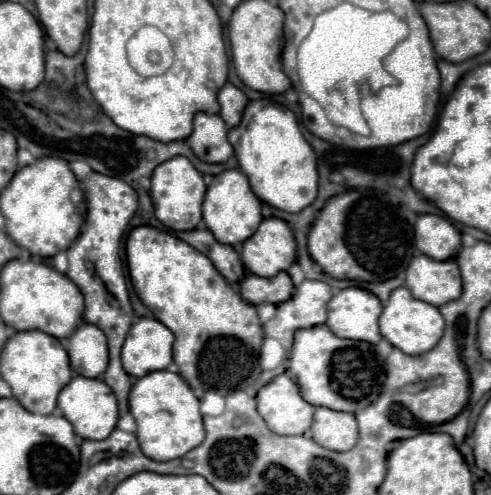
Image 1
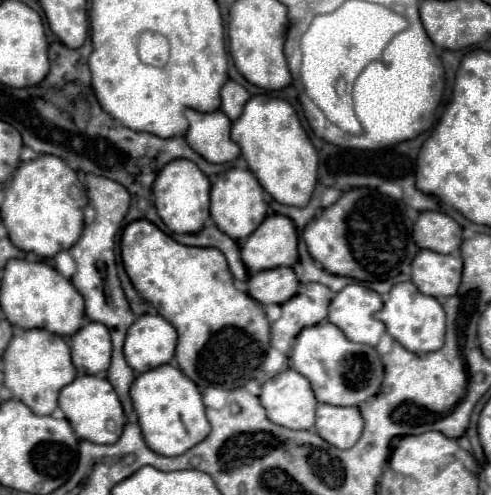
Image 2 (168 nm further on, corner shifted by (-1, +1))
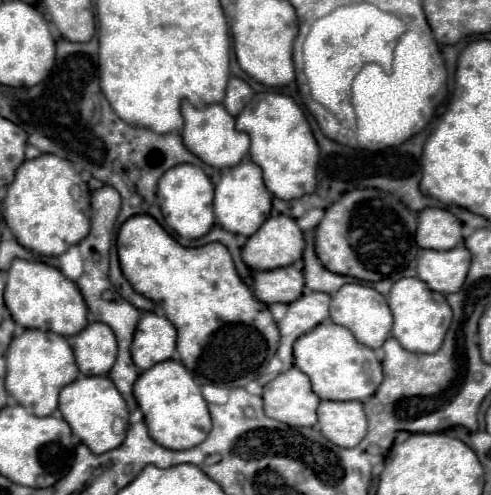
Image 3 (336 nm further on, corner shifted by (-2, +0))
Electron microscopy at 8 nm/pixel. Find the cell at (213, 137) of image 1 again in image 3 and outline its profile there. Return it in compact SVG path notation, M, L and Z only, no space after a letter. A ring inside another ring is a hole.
M184 100L182 116L184 116L184 128L182 128L184 146L208 166L230 168L230 166L236 166L246 156L250 148L250 138L244 132L238 132L234 128L234 116L230 116L226 108L222 108L222 104L212 104L208 108L198 110Z

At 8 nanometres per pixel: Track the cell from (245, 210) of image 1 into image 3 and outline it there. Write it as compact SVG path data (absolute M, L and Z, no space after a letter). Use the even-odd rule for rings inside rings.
M240 162L234 168L224 170L220 182L216 184L216 194L214 194L214 216L216 224L222 226L224 230L240 236L252 236L264 220L270 216L272 210L272 194L266 190L262 182L262 170L254 162Z

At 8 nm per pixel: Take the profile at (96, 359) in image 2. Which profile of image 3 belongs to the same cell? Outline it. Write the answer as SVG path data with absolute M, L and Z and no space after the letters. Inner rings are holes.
M88 324L74 344L74 356L78 370L84 376L108 374L116 360L116 338L108 324Z

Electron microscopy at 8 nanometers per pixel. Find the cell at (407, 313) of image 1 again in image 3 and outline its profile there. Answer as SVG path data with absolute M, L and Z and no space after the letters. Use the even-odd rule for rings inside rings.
M400 278L394 282L390 294L388 294L388 306L394 316L394 326L392 326L392 336L410 352L422 352L422 354L432 354L438 352L446 330L452 320L450 306L446 304L444 294L432 292L422 284L418 278Z

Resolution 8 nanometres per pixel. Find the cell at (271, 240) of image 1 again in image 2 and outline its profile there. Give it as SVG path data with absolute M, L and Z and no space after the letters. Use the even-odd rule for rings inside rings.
M285 215L265 217L261 227L257 227L257 231L241 243L241 259L249 271L291 267L297 261L297 231L295 231L293 221Z

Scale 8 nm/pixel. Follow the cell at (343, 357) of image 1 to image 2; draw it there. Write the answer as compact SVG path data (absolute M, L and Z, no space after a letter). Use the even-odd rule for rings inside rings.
M329 321L317 323L317 327L307 327L301 335L297 335L289 357L289 367L311 381L319 403L329 405L359 405L373 397L383 381L383 363L379 353L369 345L349 341L343 331L333 327Z

